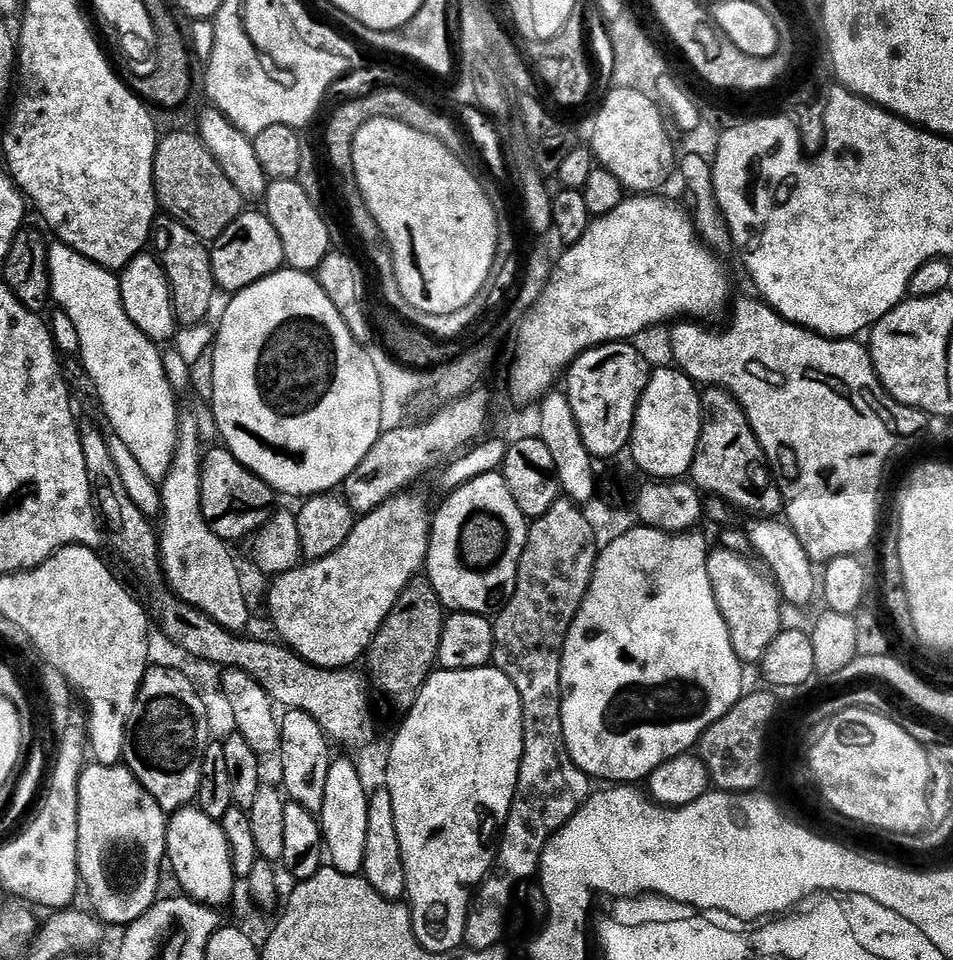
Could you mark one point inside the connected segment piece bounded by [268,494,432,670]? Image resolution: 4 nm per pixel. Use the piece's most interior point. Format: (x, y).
(329, 612)

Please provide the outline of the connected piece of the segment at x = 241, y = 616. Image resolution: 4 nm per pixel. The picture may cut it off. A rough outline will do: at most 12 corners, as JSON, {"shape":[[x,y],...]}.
{"shape":[[202,448],[162,481],[162,572],[218,626],[252,612],[229,545],[200,509]]}

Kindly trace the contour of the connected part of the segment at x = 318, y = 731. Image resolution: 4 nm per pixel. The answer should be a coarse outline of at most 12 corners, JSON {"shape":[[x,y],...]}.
{"shape":[[315,717],[281,719],[285,793],[318,814],[332,761]]}

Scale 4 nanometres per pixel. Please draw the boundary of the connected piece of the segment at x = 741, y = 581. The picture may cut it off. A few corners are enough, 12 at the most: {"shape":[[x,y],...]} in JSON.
{"shape":[[709,551],[734,654],[759,665],[782,630],[782,597],[739,552]]}

